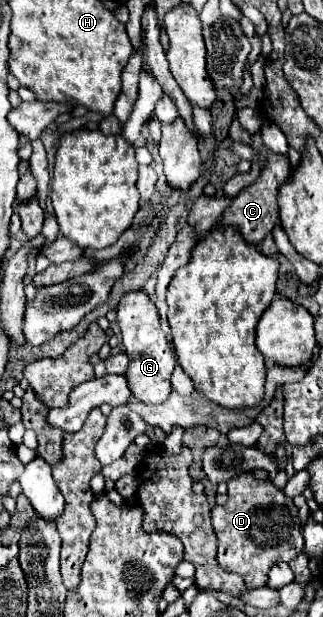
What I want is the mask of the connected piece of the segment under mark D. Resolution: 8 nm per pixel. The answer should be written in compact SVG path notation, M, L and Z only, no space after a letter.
M251 472L235 476L233 480L227 482L227 502L223 506L215 506L211 510L211 522L213 530L217 534L217 562L223 570L235 572L245 580L247 588L263 588L267 584L267 572L269 568L281 560L279 556L279 546L281 544L303 544L303 530L299 526L297 518L297 506L293 500L285 498L283 490L273 486L269 480L257 480Z

